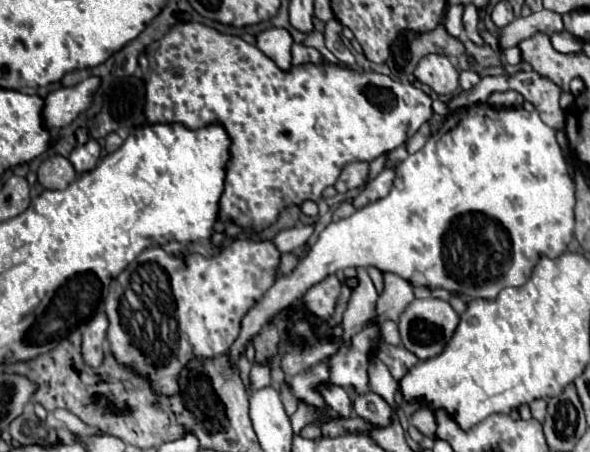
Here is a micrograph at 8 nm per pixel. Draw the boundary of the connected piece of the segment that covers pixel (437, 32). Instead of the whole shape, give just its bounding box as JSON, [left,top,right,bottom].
[387,17,465,77]

